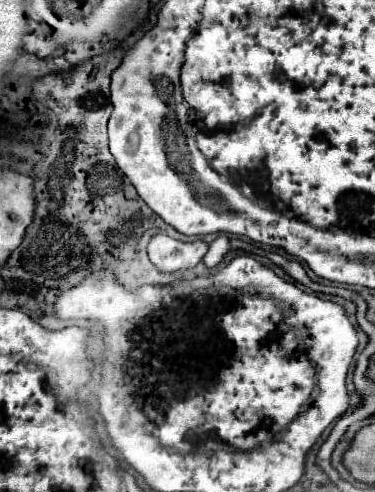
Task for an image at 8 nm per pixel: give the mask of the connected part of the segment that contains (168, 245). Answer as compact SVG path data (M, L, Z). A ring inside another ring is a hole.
M166 234L154 236L148 244L150 262L162 272L176 272L176 270L192 268L204 258L206 250L208 250L208 244L204 240L182 242Z

